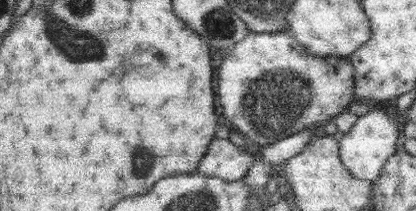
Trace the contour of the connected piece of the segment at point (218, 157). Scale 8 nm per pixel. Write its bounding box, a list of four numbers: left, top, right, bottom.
[196,138,257,181]

